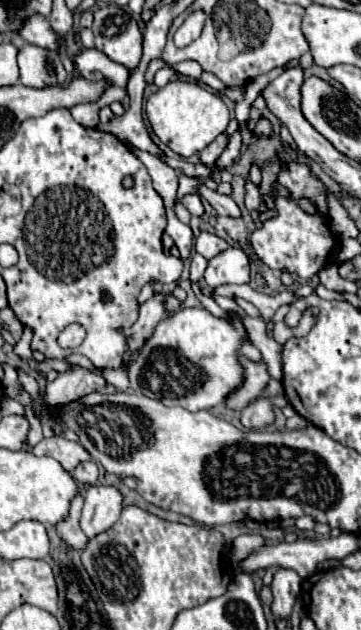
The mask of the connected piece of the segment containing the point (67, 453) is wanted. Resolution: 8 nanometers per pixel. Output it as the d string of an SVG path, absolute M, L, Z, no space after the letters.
M50 437L50 439L42 439L34 449L32 449L34 455L42 457L42 455L48 455L52 459L56 459L66 471L72 471L76 465L84 463L90 459L90 453L80 445L80 443L74 443L74 441L66 441L64 437Z

